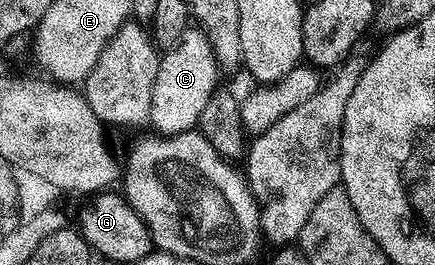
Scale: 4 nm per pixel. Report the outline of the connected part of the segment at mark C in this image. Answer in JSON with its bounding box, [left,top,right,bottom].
[150,26,220,136]

